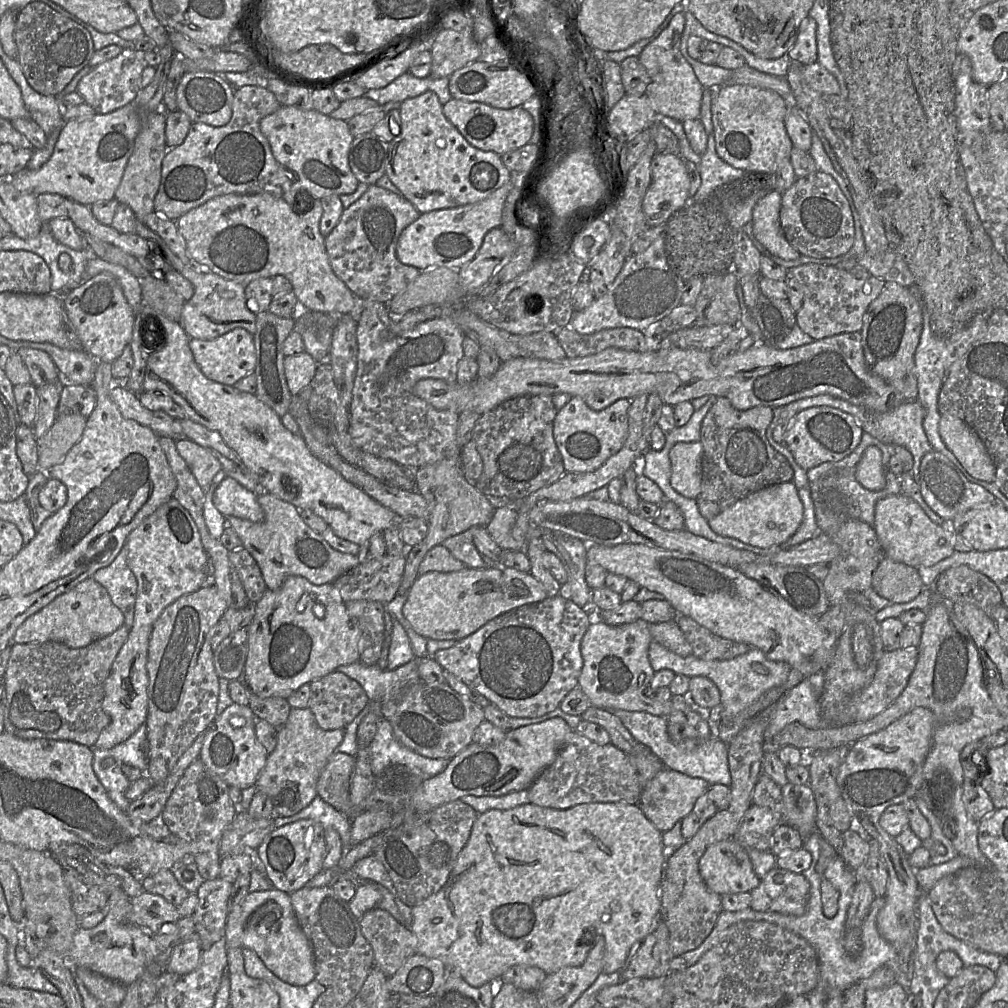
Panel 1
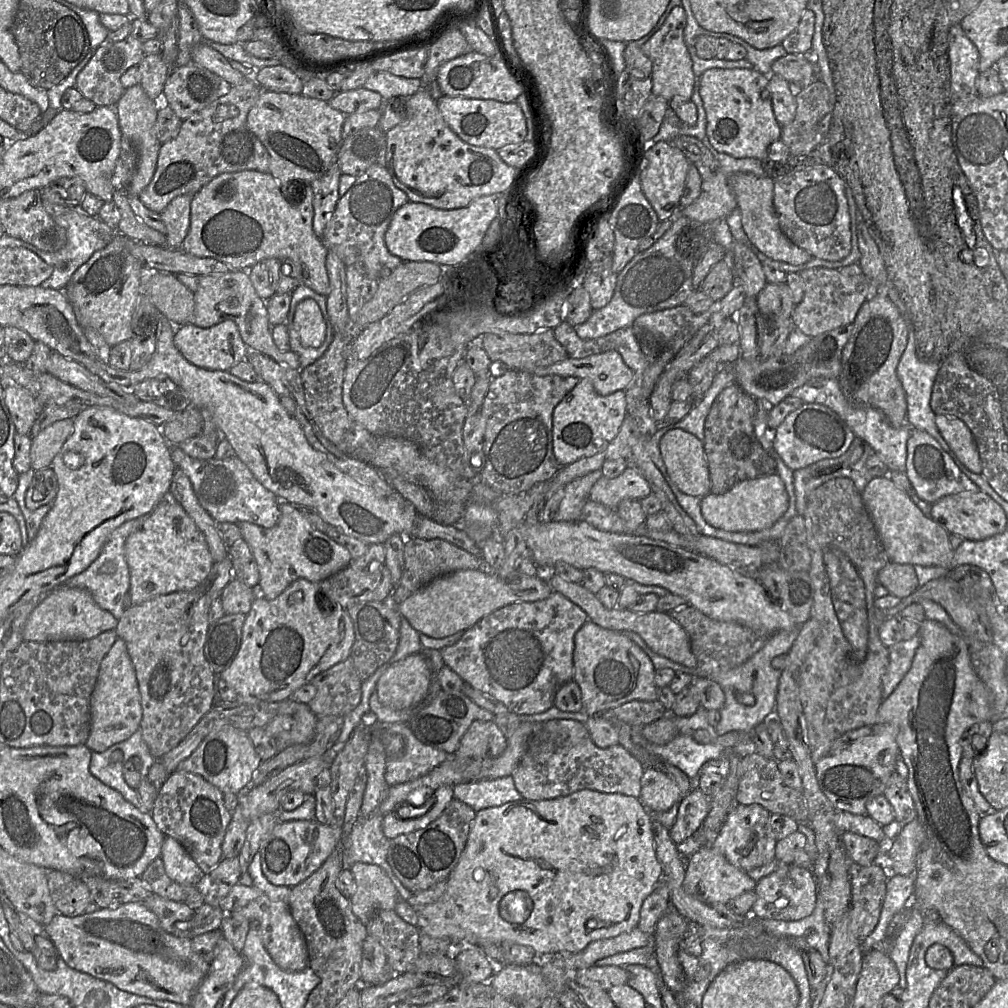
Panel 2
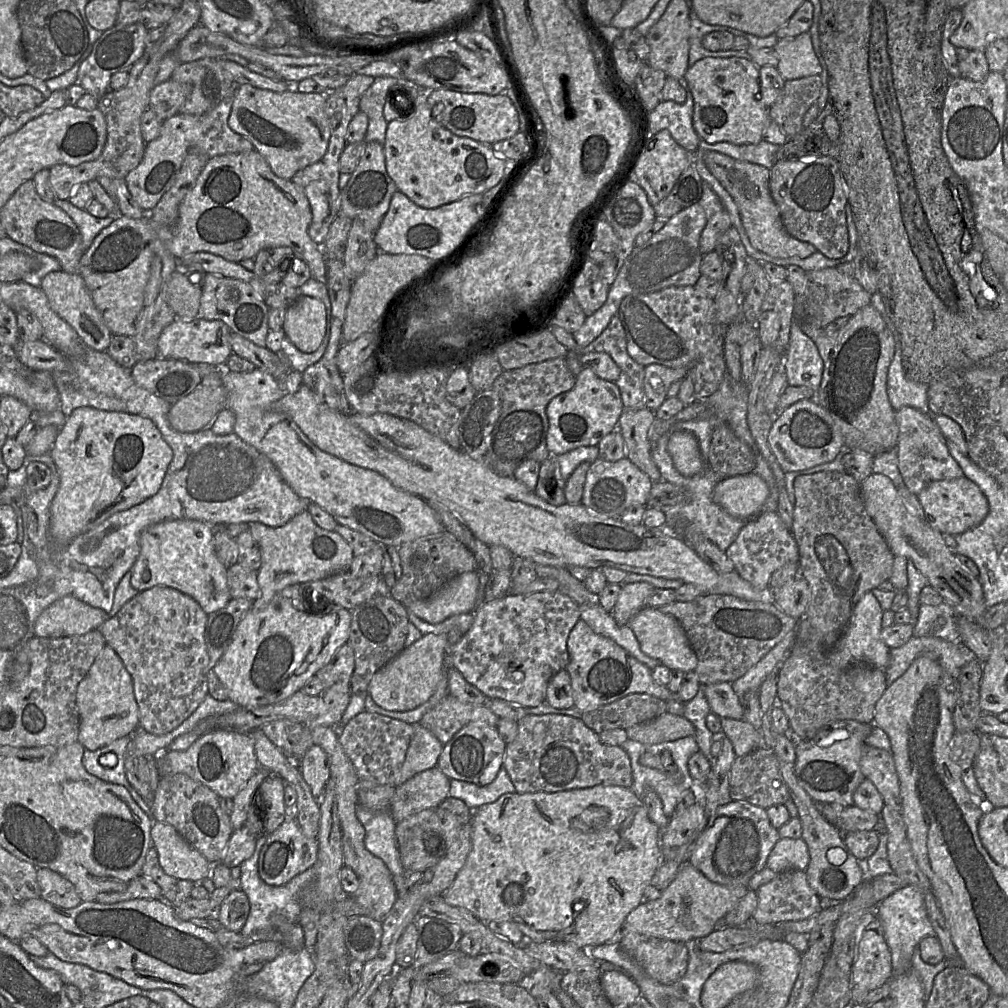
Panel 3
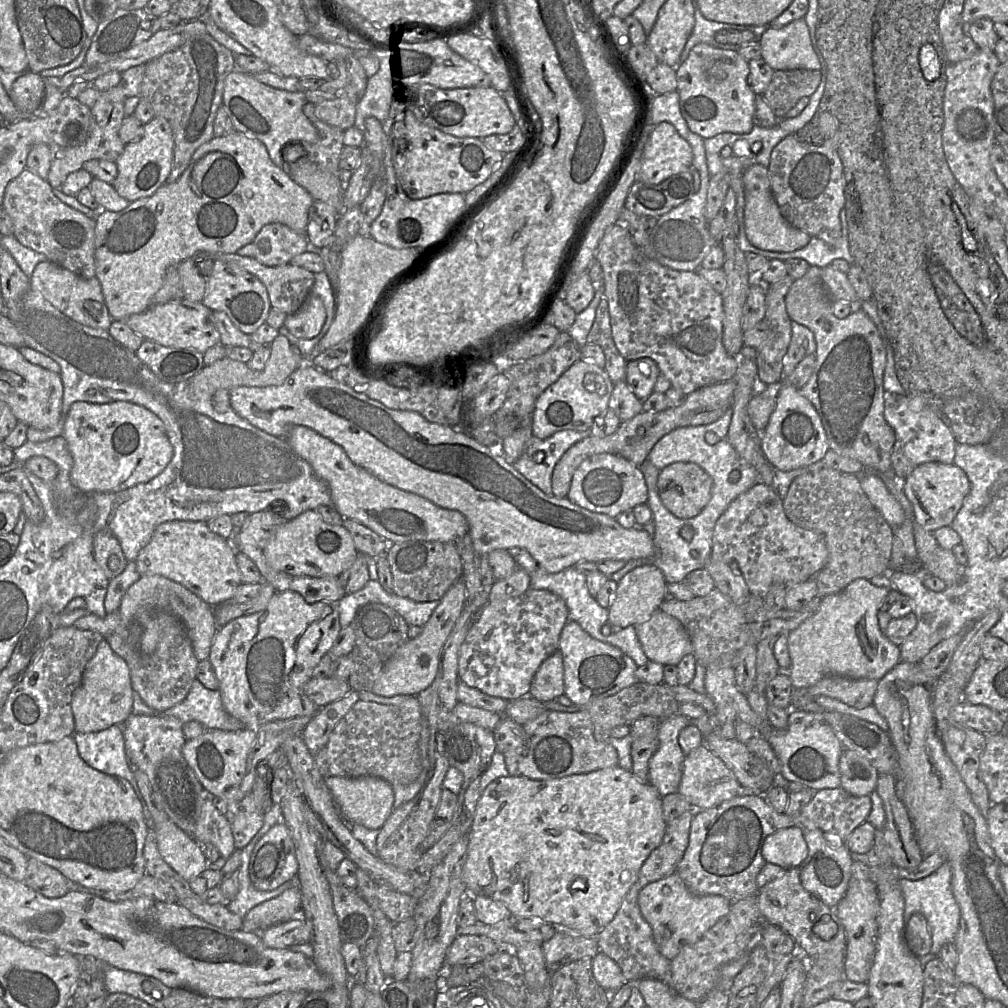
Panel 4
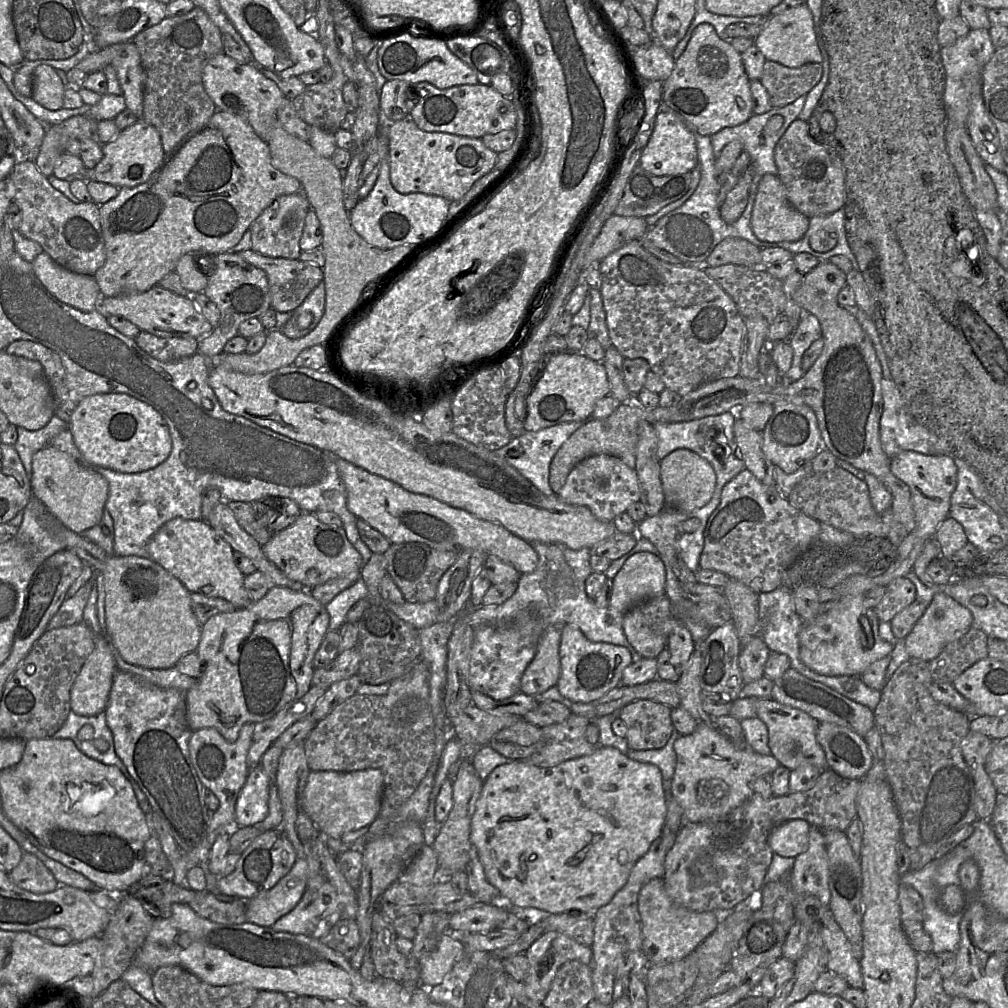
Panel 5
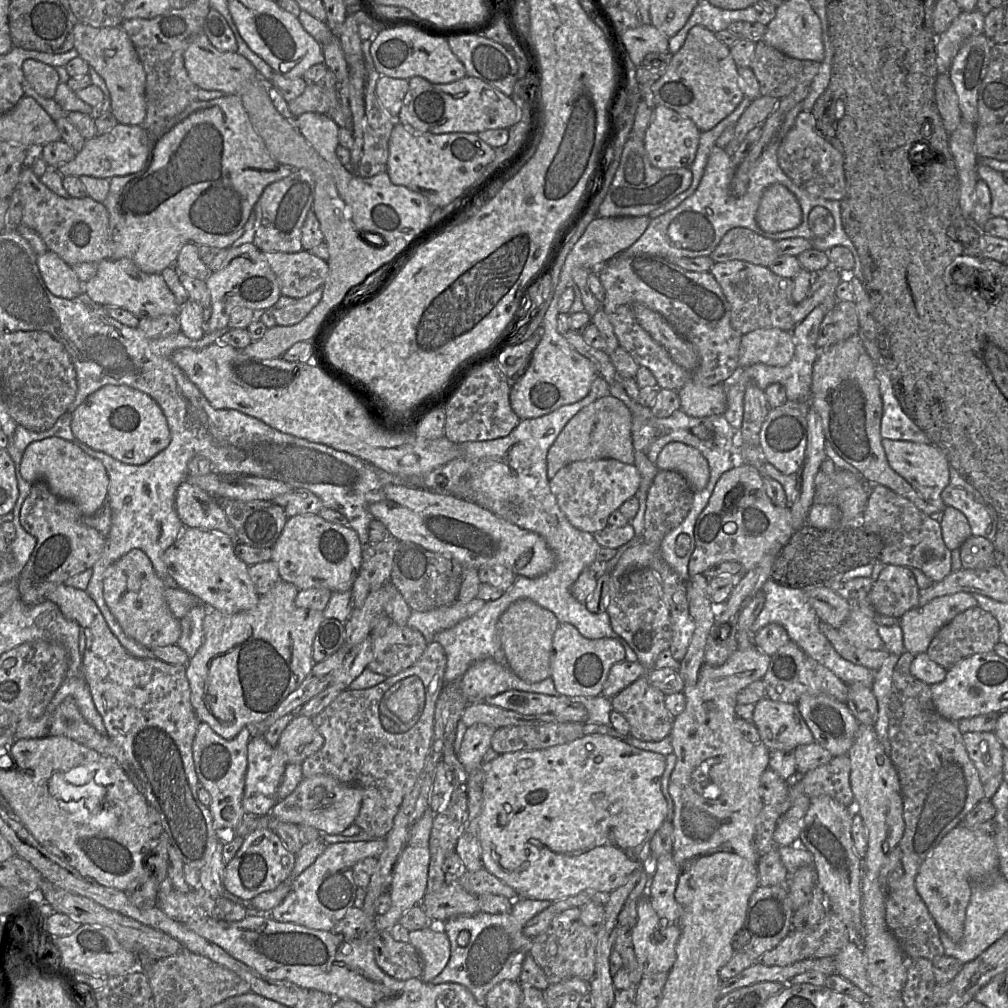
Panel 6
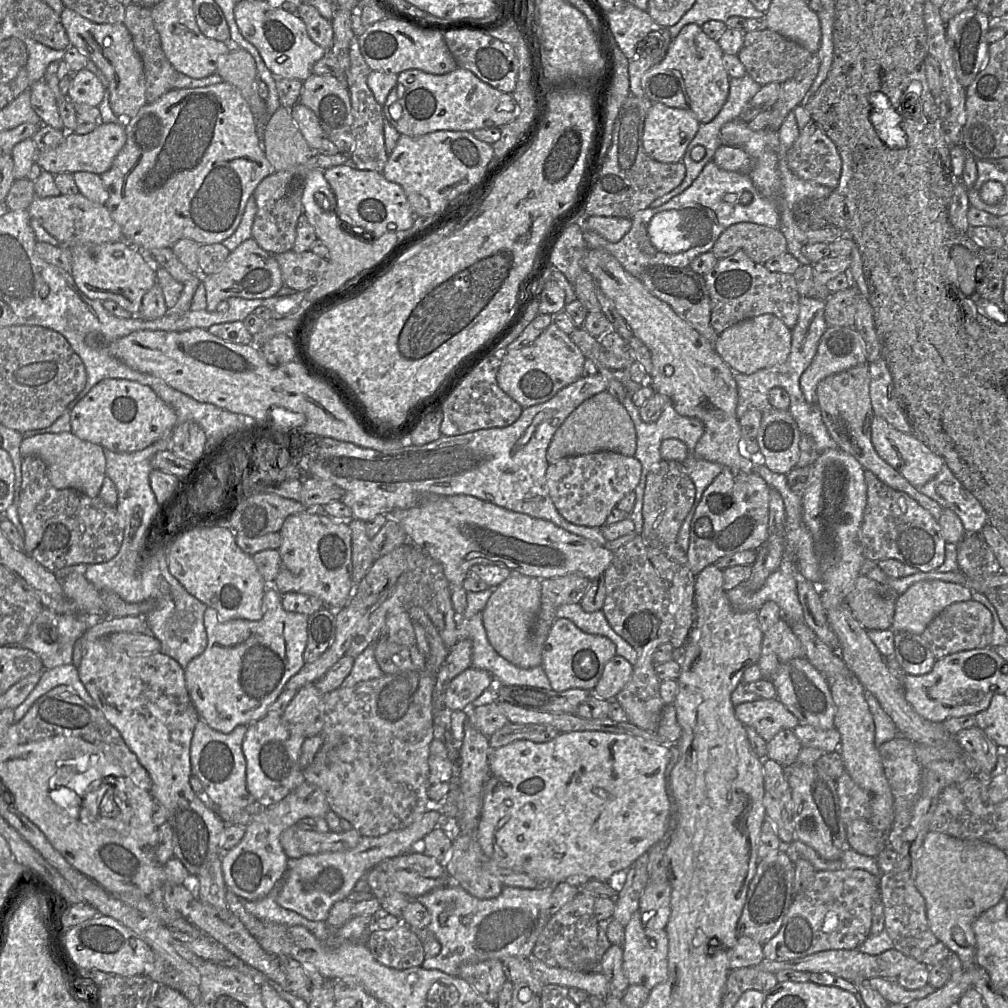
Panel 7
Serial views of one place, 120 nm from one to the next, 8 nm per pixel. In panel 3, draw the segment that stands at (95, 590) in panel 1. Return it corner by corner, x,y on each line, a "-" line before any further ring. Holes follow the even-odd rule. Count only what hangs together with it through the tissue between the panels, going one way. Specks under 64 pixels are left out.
65,596
47,607
34,626
36,637
59,638
83,635
99,627
110,615
73,596

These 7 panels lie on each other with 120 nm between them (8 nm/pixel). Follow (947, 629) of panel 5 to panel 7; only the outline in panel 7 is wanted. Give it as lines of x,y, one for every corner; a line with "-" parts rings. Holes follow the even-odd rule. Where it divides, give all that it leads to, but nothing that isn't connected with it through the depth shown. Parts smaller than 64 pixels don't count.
926,580
916,582
904,593
898,595
895,601
894,619
891,629
893,632
907,631
922,634
930,622
947,606
972,599
972,590
965,583

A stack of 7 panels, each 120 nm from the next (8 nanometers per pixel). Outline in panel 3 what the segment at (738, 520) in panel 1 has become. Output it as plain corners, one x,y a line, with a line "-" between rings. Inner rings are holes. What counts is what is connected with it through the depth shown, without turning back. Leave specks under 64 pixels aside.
755,473
720,480
713,489
712,500
733,517
750,520
764,510
769,487

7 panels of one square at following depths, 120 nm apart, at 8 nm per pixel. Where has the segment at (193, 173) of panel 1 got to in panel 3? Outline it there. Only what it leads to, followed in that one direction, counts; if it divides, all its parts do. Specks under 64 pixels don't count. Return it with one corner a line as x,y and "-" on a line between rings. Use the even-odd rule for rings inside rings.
236,85
210,112
202,115
179,113
163,121
159,136
146,143
140,164
125,178
132,199
138,206
144,210
155,208
164,193
174,184
189,149
199,150
207,159
224,154
249,153
255,149
248,139
229,127
228,119
235,92

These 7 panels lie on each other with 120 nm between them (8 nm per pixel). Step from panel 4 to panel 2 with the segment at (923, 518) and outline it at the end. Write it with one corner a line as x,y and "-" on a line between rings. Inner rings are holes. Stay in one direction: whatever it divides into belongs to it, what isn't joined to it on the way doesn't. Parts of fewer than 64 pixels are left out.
962,492
945,496
931,504
930,517
949,534
956,534
964,540
980,541
1004,532
1007,518
1003,508
988,494
982,492

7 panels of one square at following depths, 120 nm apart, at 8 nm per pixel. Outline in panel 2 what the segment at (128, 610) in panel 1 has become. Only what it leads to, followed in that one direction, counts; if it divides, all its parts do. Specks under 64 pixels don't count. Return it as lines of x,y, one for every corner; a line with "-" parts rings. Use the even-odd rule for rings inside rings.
146,516
124,522
116,528
104,544
99,556
80,574
67,580
62,586
87,590
96,604
109,611
117,620
124,614
124,596
130,589
130,571
125,558
125,542
144,521

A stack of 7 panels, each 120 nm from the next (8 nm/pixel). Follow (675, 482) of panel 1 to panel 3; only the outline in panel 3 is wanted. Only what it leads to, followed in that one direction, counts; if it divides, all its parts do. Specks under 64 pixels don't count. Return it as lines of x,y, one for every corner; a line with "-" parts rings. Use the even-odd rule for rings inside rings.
674,432
667,447
674,467
681,475
692,477
704,470
706,461
702,458
698,441
692,433

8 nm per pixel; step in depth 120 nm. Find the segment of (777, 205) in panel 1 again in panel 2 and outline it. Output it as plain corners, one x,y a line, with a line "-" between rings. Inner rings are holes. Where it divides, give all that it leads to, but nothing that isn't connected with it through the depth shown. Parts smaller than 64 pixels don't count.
737,172
728,179
741,211
742,225
750,241
766,256
793,265
804,264
813,257
808,251
795,245
780,228
774,207
774,179
769,176
757,177
751,173

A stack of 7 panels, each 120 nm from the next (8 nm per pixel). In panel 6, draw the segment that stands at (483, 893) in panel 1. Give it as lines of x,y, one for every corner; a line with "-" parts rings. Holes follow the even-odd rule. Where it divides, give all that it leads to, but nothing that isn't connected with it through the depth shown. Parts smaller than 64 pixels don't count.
584,734
571,742
538,750
520,750
500,754
485,764
482,810
478,821
478,838
483,866
513,888
518,897
548,900
552,903
582,891
607,896
620,887
638,868
651,860
650,843
657,830
667,820
668,806
661,790
666,757
629,745
625,740
603,734

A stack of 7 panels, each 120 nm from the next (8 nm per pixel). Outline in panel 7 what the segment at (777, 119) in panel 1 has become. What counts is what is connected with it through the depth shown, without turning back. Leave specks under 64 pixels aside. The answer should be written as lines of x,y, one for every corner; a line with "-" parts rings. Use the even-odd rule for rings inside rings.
697,24
685,25
671,40
662,61
642,77
646,97
668,107
691,112
702,124
713,120
725,104
729,94
730,76
723,64
724,52
718,41
710,38

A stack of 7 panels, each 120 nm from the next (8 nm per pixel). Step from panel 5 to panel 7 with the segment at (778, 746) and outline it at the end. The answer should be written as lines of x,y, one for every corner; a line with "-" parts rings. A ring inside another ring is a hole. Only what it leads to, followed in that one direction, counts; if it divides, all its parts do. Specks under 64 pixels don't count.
776,697
745,702
734,707
736,717
769,742
783,729
794,730
799,720

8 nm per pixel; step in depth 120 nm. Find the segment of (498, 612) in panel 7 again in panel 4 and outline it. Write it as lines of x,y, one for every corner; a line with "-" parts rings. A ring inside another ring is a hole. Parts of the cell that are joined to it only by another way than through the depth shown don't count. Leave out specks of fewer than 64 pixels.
558,649
545,659
536,671
529,696
540,701
549,702
564,694
564,666
561,651

